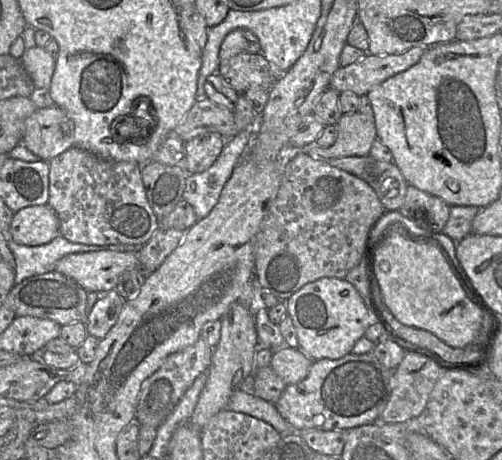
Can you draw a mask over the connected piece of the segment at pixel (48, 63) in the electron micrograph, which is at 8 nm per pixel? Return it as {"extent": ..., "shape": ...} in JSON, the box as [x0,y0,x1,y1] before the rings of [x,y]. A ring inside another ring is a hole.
{"extent":[20,47,56,90],"shape":[[[43,47],[26,49],[20,63],[32,79],[36,88],[49,90],[55,71],[56,60]]]}

